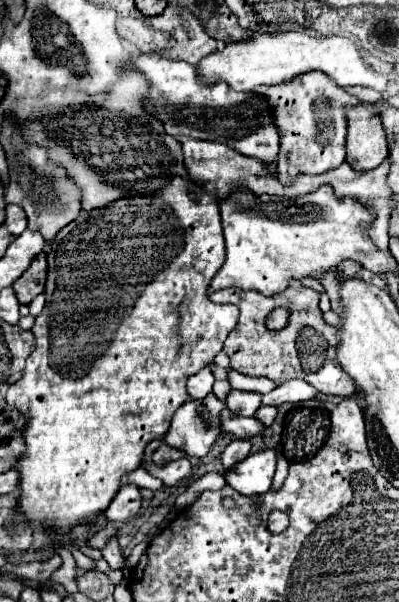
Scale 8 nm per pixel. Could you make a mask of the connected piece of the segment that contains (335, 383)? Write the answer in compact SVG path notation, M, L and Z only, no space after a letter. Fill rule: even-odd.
M291 280L285 292L271 298L255 290L239 288L213 292L209 298L215 302L237 304L241 310L237 326L223 344L223 352L227 352L233 370L247 376L265 376L275 384L301 378L317 392L333 396L351 396L357 390L351 376L335 362L335 328L323 320L323 312L319 310L319 294L313 288L305 288L299 280ZM279 306L289 310L289 322L281 330L269 330L265 320Z

